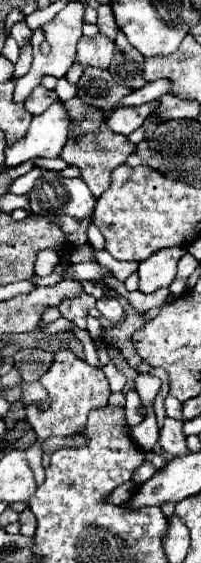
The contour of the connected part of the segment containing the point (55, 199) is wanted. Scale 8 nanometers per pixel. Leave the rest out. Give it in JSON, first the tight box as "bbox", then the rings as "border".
{"bbox":[29,171,97,221],"border":[[[49,171],[29,191],[29,203],[31,213],[35,215],[61,213],[75,217],[77,221],[91,221],[97,199],[83,179],[65,179]]]}

